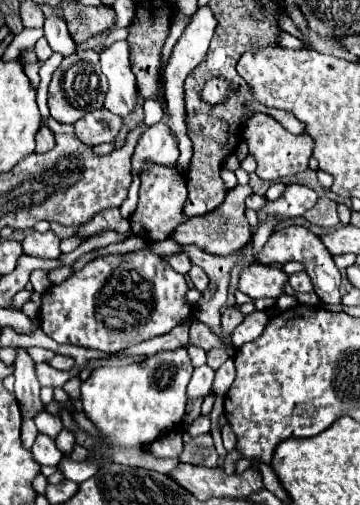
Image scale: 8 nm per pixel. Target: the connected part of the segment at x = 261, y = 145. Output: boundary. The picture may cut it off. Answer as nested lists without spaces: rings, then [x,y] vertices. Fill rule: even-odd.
[[[255,114],[249,120],[249,124],[245,128],[245,140],[249,144],[249,152],[257,160],[255,172],[263,180],[281,180],[281,178],[287,178],[297,172],[307,170],[307,164],[309,164],[309,158],[313,152],[313,140],[309,136],[291,134],[269,114]]]

